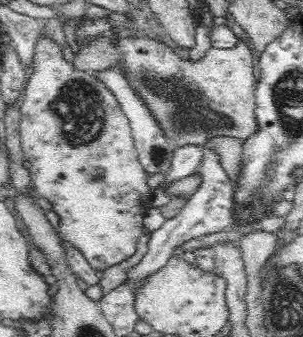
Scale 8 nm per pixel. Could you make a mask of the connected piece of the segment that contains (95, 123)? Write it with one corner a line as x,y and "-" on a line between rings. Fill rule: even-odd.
45,27
37,30
32,41
32,57
25,66
24,87
18,101
18,148
26,161
26,171
35,192
50,201
59,217
56,226
59,233
82,252
92,268
103,271
136,252
152,190
145,181
148,175
136,162
128,118
115,95
95,76
95,72
80,71
60,45
42,31
46,31

